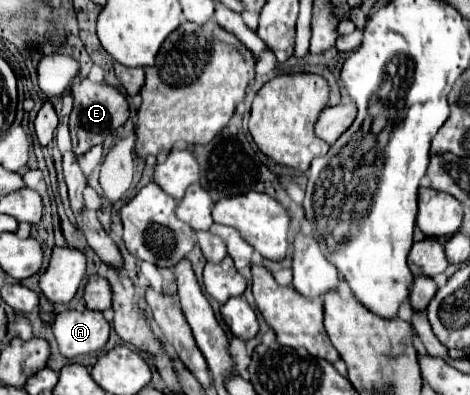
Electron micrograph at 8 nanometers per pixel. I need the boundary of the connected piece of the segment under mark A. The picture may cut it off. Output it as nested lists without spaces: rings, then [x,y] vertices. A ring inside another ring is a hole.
[[[63,310],[57,314],[51,328],[59,344],[59,352],[65,358],[99,352],[111,332],[109,322],[95,310]]]

